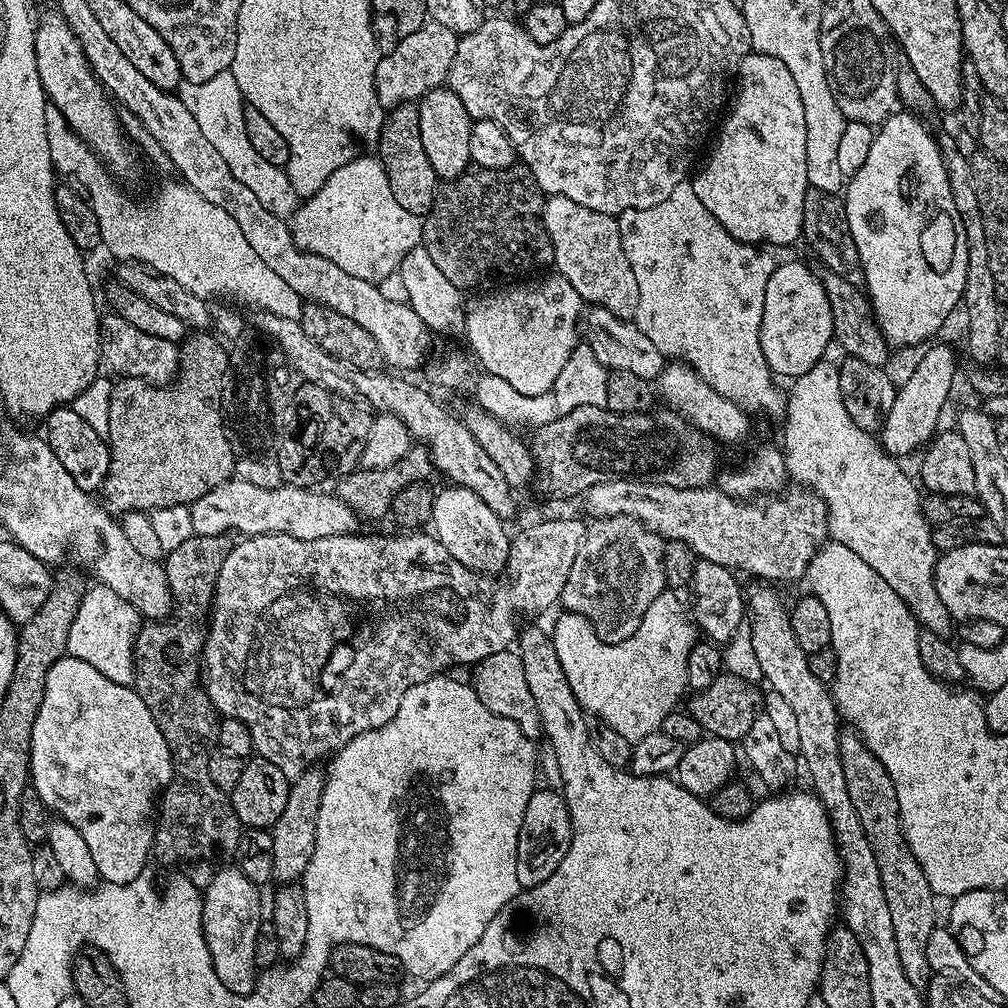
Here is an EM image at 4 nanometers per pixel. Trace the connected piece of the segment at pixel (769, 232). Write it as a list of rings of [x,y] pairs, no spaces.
[[[782,98],[782,106],[778,106],[782,108],[780,118],[776,112],[764,112],[752,124],[744,124],[729,107],[704,169],[691,177],[690,183],[700,193],[702,206],[742,243],[766,246],[792,244],[801,239],[804,199],[810,185],[806,170],[806,114],[803,112],[800,122],[794,122],[797,98]]]

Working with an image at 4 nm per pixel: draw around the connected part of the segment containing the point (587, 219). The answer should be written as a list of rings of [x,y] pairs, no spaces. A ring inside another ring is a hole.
[[[548,196],[543,207],[544,229],[552,242],[552,264],[555,271],[584,299],[585,305],[610,310],[619,320],[632,320],[638,310],[638,282],[634,279],[634,270],[630,266],[630,258],[626,258],[626,250],[622,250],[620,237],[620,221],[598,210],[590,210],[590,206],[578,206],[578,202],[570,202],[570,198]]]

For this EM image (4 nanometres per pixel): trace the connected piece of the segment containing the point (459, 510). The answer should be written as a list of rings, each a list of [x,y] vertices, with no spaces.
[[[448,486],[445,492],[437,491],[435,498],[430,524],[431,527],[436,527],[434,535],[436,539],[442,542],[442,546],[446,546],[446,550],[450,550],[450,554],[454,554],[454,558],[458,558],[458,562],[462,562],[462,566],[471,568],[473,572],[481,574],[503,573],[508,563],[508,546],[510,543],[509,533],[504,533],[505,521],[500,520],[498,514],[494,514],[494,510],[490,510],[490,506],[486,506],[486,502],[482,502],[482,498],[478,498],[478,494],[465,488]]]

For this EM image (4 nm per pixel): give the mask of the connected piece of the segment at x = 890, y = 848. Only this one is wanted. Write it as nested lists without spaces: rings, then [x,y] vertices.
[[[848,726],[840,733],[840,757],[842,758],[842,775],[846,778],[846,791],[850,794],[850,802],[858,818],[862,818],[862,834],[866,834],[866,842],[870,842],[870,850],[874,850],[874,862],[878,862],[878,874],[882,874],[882,890],[886,890],[886,907],[890,909],[890,918],[894,922],[894,942],[898,942],[898,958],[902,958],[902,970],[906,970],[906,978],[918,989],[923,989],[934,973],[926,962],[926,942],[930,942],[930,934],[938,926],[936,920],[936,904],[938,898],[930,890],[930,882],[926,882],[926,874],[922,874],[922,866],[918,866],[918,858],[910,850],[900,825],[898,810],[898,794],[894,790],[894,782],[890,774],[886,774],[886,766],[874,758],[870,746],[861,738],[855,728]]]

